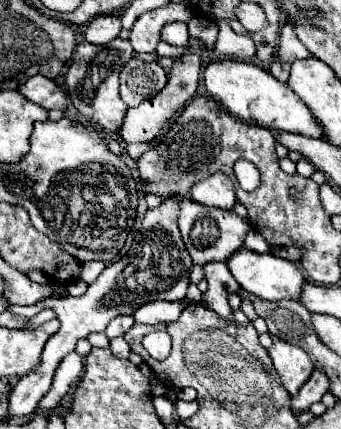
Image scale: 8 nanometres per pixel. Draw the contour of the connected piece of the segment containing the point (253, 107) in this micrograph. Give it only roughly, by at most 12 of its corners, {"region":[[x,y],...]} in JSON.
{"region":[[211,62],[205,88],[231,116],[321,138],[299,96],[253,62]]}

